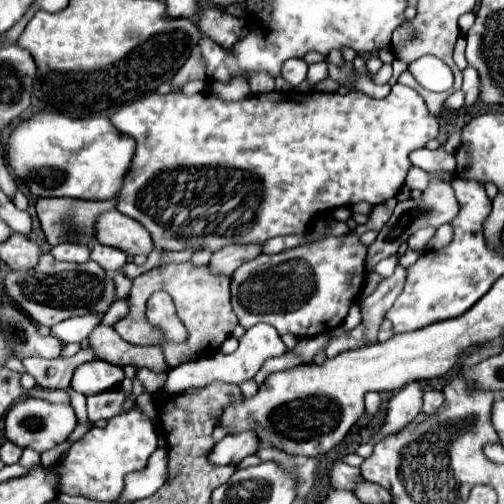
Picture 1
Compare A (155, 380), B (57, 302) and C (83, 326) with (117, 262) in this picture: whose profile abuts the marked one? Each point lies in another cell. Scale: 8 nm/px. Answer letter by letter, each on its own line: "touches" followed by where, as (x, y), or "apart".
A: apart
B: touches (100, 266)
C: apart

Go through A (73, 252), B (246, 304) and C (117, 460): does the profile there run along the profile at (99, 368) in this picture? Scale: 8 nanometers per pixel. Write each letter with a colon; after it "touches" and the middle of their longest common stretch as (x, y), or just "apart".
A: apart
B: apart
C: apart

